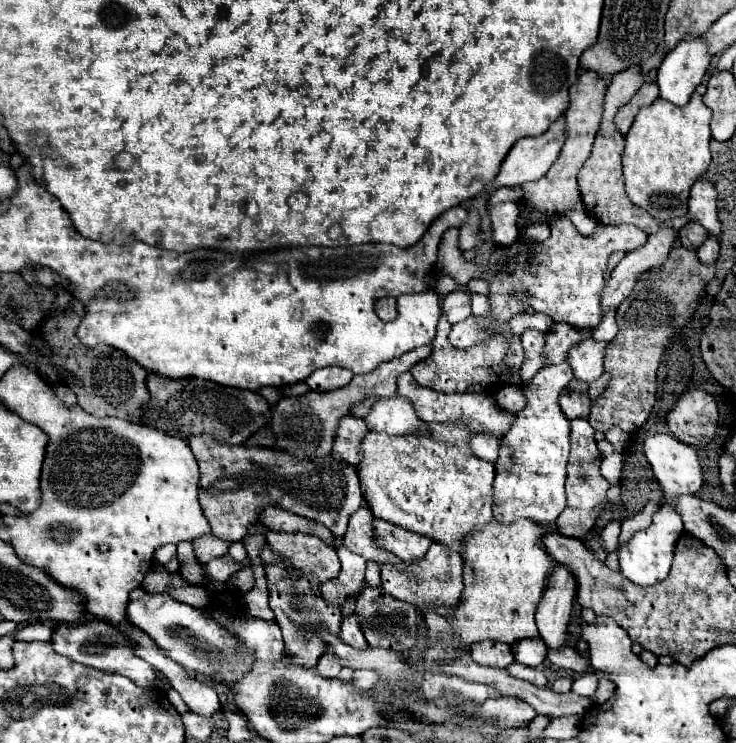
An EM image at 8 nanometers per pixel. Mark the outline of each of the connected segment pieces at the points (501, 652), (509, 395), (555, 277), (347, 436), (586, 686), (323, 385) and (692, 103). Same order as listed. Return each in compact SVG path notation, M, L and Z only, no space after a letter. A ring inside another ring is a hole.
M486 640L480 644L472 644L470 650L472 650L472 658L484 666L508 668L514 662L514 656L512 656L512 650L508 644Z
M514 384L502 386L500 392L496 394L496 402L510 412L520 412L526 406L526 398L524 398L520 386L514 386Z
M566 216L552 218L550 228L552 234L546 242L526 246L526 240L518 238L510 246L496 246L490 254L490 262L486 264L476 264L474 260L466 260L462 256L458 248L458 228L448 228L444 232L438 248L438 272L451 276L462 286L466 286L467 281L472 278L486 280L490 288L488 302L492 306L488 314L472 314L452 326L450 340L456 348L468 348L480 342L488 342L498 332L484 328L486 320L508 322L514 314L520 314L526 308L544 312L554 322L568 322L576 328L596 328L600 324L600 292L604 288L604 272L610 254L640 248L648 236L640 228L630 224L598 224L592 236L582 236ZM518 292L524 292L526 300L518 300Z
M344 416L340 420L340 428L338 428L338 436L334 442L334 458L336 460L344 460L346 464L350 464L352 468L358 470L360 466L360 444L364 440L364 436L368 434L368 424L364 418L358 416Z
M586 672L586 674L582 674L580 678L576 678L576 682L574 682L574 686L572 686L572 690L574 690L576 694L588 696L588 698L594 696L596 688L598 688L598 676L596 676L594 672Z
M328 366L328 368L320 368L320 370L312 372L306 378L306 384L314 392L330 392L330 390L344 388L350 380L352 380L352 372L348 368Z
M694 92L688 100L686 106L674 106L668 100L654 100L650 106L640 108L636 114L636 120L626 136L626 148L622 154L622 164L624 164L624 178L626 178L626 194L628 198L650 212L656 220L664 222L668 218L684 216L688 212L688 194L692 184L700 174L708 170L708 164L712 160L710 156L710 118L712 112L708 106L702 102L702 96Z

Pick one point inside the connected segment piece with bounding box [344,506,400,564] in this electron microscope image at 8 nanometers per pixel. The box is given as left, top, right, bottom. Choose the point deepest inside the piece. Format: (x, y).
(358, 538)

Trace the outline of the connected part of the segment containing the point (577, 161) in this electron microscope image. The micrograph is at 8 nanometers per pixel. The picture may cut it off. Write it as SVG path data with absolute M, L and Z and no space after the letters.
M584 70L580 74L578 84L574 84L570 88L570 106L566 110L566 142L564 142L564 148L562 148L560 156L556 158L556 162L552 164L552 168L540 180L522 184L524 200L528 204L532 204L534 208L538 208L538 210L542 210L546 214L562 214L564 210L572 210L574 200L580 196L576 174L580 172L586 158L590 156L594 136L596 136L598 128L600 128L606 88L608 88L606 78L598 76L592 70Z

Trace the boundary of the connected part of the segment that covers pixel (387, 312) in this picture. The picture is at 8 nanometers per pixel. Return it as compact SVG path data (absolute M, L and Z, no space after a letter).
M384 296L376 302L376 314L380 316L380 320L384 322L390 322L398 316L398 310L396 310L396 298L394 296Z

